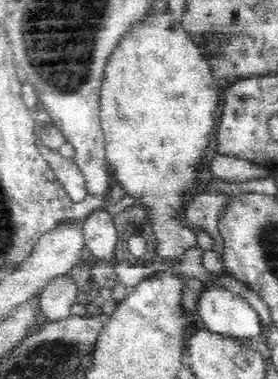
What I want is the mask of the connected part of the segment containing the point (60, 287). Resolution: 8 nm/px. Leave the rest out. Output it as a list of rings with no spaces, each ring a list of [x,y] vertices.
[[[60,275],[41,292],[41,311],[50,322],[68,318],[77,295],[77,286],[66,275]]]

